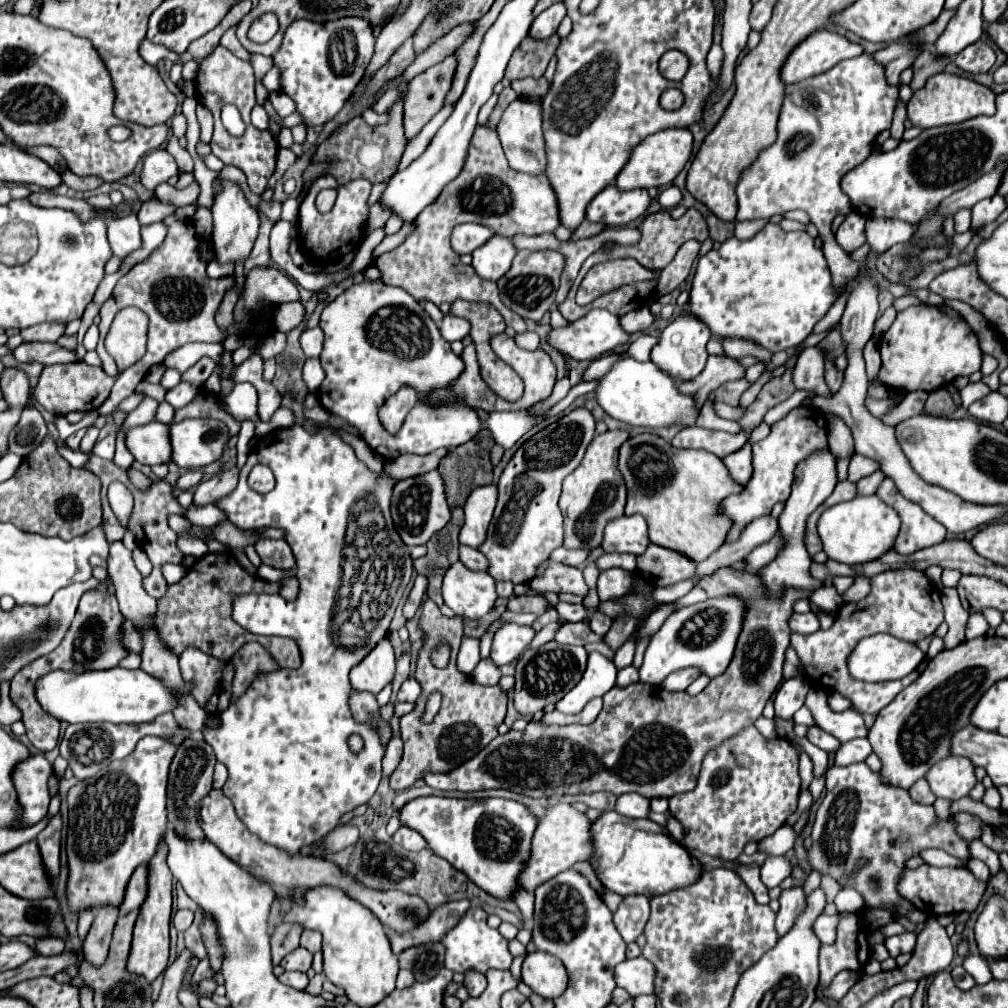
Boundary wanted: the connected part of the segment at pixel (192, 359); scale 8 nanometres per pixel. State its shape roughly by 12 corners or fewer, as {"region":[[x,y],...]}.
{"region":[[185,344],[165,366],[185,372],[205,354],[219,362],[219,344]]}

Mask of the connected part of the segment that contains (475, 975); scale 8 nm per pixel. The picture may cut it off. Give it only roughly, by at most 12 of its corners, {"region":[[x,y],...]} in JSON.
{"region":[[467,970],[463,986],[469,996],[487,988],[487,978],[477,970]]}

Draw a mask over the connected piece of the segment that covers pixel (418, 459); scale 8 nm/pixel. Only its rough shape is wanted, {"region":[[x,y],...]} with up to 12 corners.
{"region":[[447,450],[425,456],[403,454],[385,462],[383,474],[395,480],[427,474]]}

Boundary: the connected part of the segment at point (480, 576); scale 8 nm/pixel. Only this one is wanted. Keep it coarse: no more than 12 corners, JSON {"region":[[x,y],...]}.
{"region":[[461,562],[445,572],[441,594],[457,616],[485,616],[497,600],[487,572]]}

